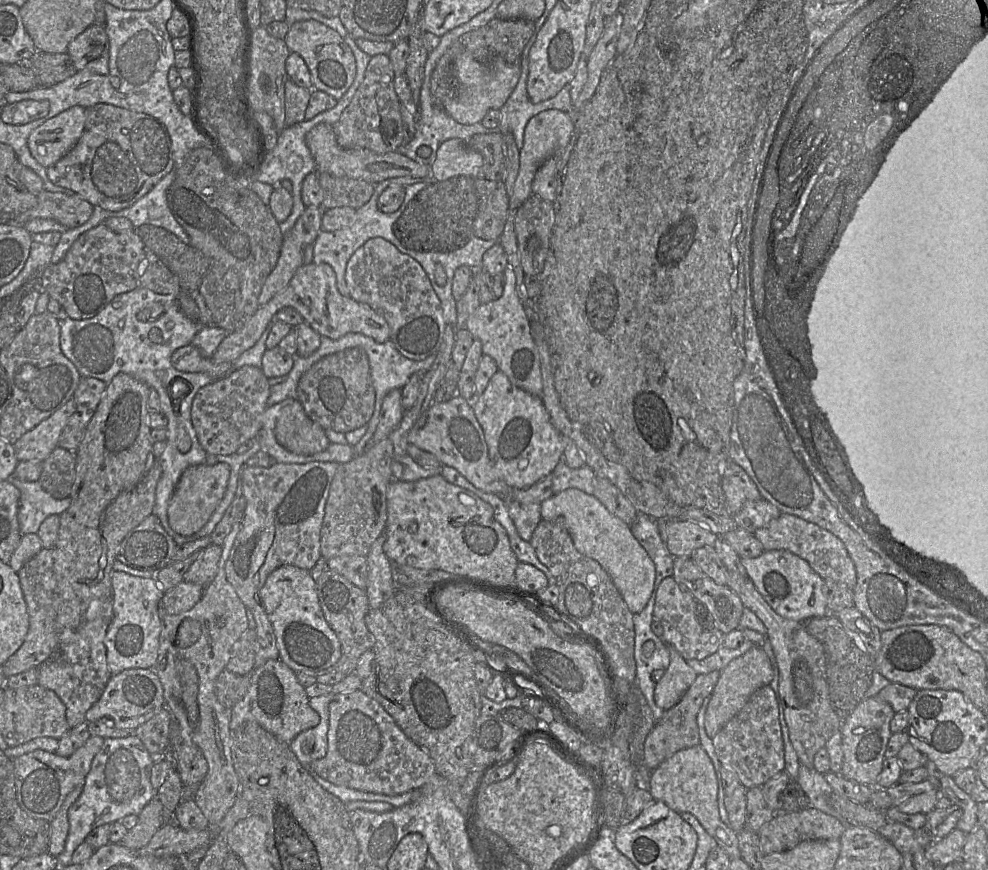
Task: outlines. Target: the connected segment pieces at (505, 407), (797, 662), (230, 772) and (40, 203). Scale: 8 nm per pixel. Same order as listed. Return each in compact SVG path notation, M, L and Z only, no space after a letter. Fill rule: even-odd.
M501 370L490 378L483 393L472 402L472 408L483 430L492 466L510 488L521 489L531 486L551 475L558 462L563 460L565 438L553 426L541 396L516 387Z
M728 571L726 586L742 601L745 608L753 611L766 627L779 666L779 693L785 703L784 717L790 741L800 763L814 769L815 754L825 748L828 740L840 732L843 720L834 712L829 701L827 663L823 645L810 635L803 622L777 614L756 589L750 577Z
M241 522L234 523L224 540L218 571L214 579L205 586L202 598L188 611L180 614L161 612L161 632L159 653L154 671L162 687L165 705L182 732L187 733L192 742L200 748L208 762L208 773L196 786L194 800L207 818L210 826L216 826L240 795L240 782L235 771L230 735L231 710L223 706L215 694L215 681L226 669L233 644L248 629L246 606L227 581L225 563L234 540L241 529ZM186 618L198 620L202 632L191 646L179 648L174 644L179 624Z
M43 190L37 195L37 204L9 221L16 221L16 225L24 225L34 218L49 218L68 228L83 225L92 215L94 206L81 196L66 195L59 192Z

